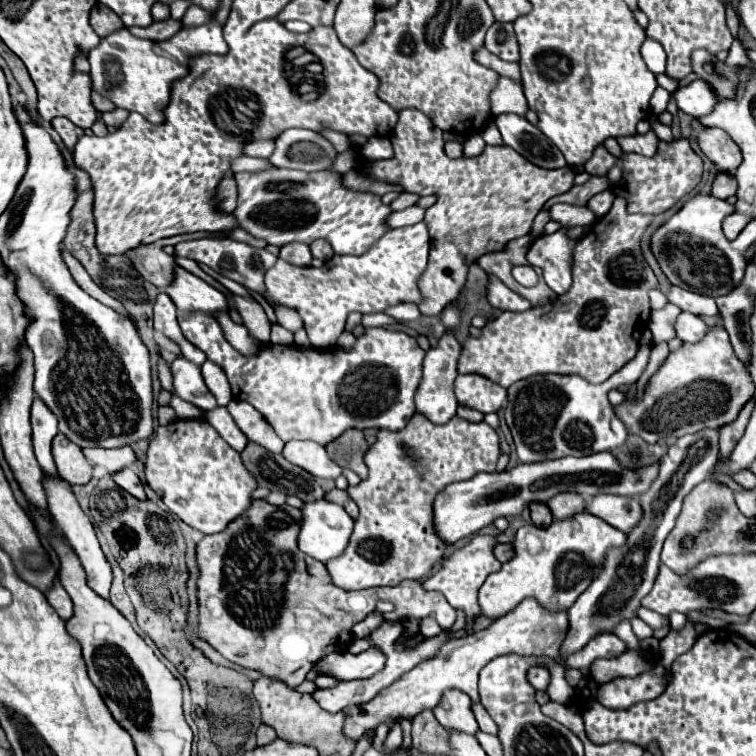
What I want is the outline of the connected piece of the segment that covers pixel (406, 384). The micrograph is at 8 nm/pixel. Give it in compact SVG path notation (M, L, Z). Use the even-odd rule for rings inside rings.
M180 315L178 323L184 337L224 369L234 399L254 405L282 441L310 439L326 445L352 427L398 431L416 413L414 393L422 379L424 351L414 337L402 331L366 329L348 353L268 345L258 355L242 355L224 341L218 321Z

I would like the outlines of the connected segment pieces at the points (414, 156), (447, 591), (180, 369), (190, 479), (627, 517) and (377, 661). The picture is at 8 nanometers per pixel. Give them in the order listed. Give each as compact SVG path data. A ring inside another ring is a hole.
M418 109L400 111L394 135L394 157L366 161L360 169L372 181L400 185L418 195L438 195L438 201L426 209L424 223L430 231L430 261L420 279L424 295L418 309L424 315L438 315L446 301L454 301L468 275L468 267L486 253L506 249L508 241L530 235L532 221L544 203L574 187L576 171L572 167L542 169L530 163L514 149L486 147L472 159L450 159L444 153L443 131Z
M476 535L470 543L466 543L462 549L458 549L450 559L444 561L442 569L436 571L432 577L428 577L422 585L432 591L440 591L448 603L454 609L462 609L466 613L466 629L472 633L472 619L478 617L478 589L486 581L486 577L502 567L502 563L494 557L494 547L498 545L498 539L494 535Z
M178 357L172 363L170 369L172 369L174 389L176 389L178 397L182 397L184 401L196 405L202 411L208 411L208 409L216 407L216 397L208 391L200 367L196 367L194 363Z
M176 419L156 429L148 447L146 481L172 513L204 535L220 533L230 521L250 509L252 493L258 489L258 481L244 467L240 453L204 419Z
M596 497L586 505L586 511L606 519L622 533L630 533L642 521L642 507L634 497Z
M368 649L358 655L354 653L330 653L330 657L322 657L318 667L326 675L334 675L340 681L350 679L368 679L380 673L386 665L386 655L380 649Z

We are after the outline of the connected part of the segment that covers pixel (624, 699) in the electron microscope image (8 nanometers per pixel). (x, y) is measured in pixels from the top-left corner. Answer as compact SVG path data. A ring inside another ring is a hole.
M656 665L650 673L644 673L640 677L612 679L608 683L602 683L598 689L597 701L610 709L627 709L636 703L655 699L666 689L666 673L666 667Z

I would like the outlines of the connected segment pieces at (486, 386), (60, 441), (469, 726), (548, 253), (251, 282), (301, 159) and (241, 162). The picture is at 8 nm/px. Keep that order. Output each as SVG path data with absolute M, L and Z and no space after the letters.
M466 373L456 377L458 403L478 409L482 413L494 413L506 403L506 389L478 373Z
M58 433L52 441L52 455L58 475L70 485L86 485L92 479L92 467L84 457L82 449L68 441L66 435Z
M458 691L444 693L442 701L434 707L434 715L448 731L460 731L460 733L472 733L472 735L480 731L472 711L470 697Z
M562 227L552 235L542 235L530 245L526 259L528 263L542 271L546 285L562 295L572 285L572 249L580 239L568 237L568 229Z
M194 239L194 241L182 241L174 247L176 257L188 257L198 263L208 265L216 273L248 287L250 291L264 295L264 273L276 263L276 255L268 253L266 249L246 249L246 243L234 241L234 239Z
M288 129L278 137L270 161L276 167L300 169L310 173L330 169L336 157L336 147L320 133L310 129Z
M240 157L238 161L234 161L234 173L238 171L266 171L266 169L274 169L274 165L268 159L258 159L258 157Z

